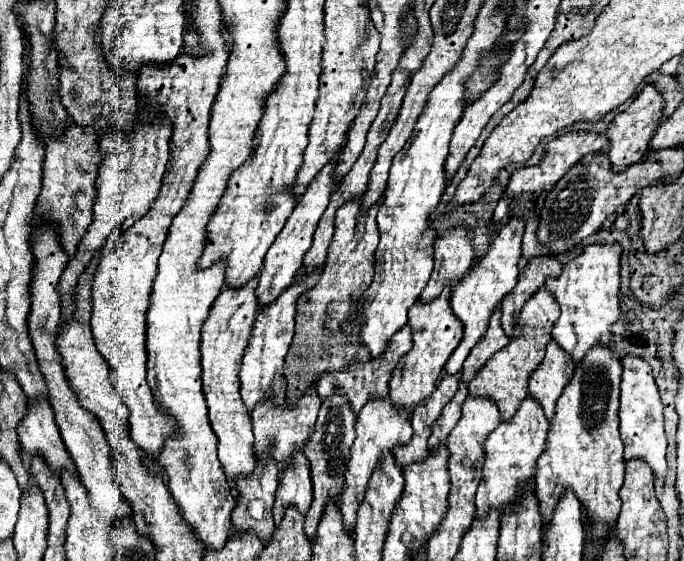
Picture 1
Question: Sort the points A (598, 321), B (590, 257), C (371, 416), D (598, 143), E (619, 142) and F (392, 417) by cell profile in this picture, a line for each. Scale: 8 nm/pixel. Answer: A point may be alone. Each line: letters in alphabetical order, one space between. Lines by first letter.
A B
C F
D
E

